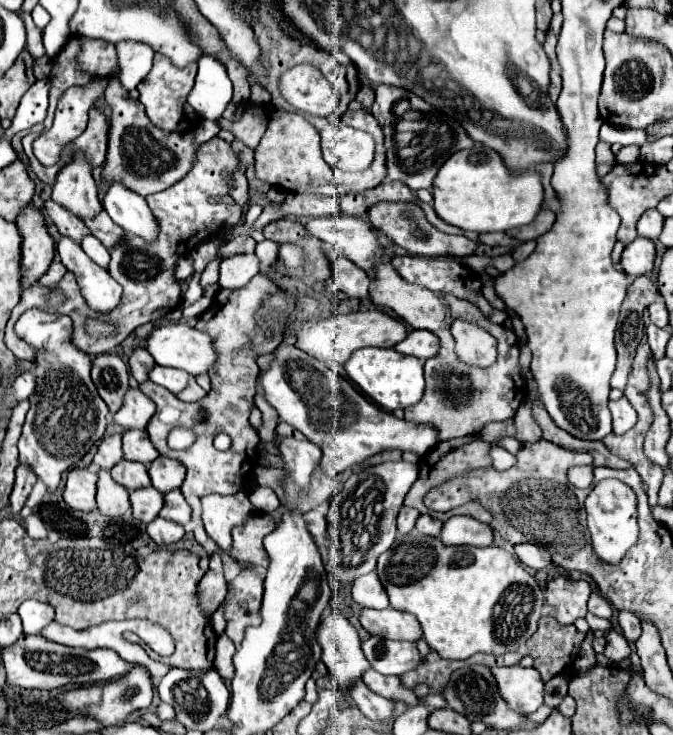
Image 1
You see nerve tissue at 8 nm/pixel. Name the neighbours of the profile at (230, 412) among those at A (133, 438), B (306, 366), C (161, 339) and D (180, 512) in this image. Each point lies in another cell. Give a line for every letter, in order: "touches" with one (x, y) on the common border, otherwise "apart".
A: touches (152, 442)
B: touches (276, 346)
C: touches (211, 344)
D: touches (182, 493)

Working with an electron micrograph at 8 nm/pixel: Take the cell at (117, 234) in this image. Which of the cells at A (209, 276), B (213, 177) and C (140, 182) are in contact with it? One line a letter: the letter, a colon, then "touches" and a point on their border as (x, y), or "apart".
A: apart
B: touches (119, 243)
C: apart

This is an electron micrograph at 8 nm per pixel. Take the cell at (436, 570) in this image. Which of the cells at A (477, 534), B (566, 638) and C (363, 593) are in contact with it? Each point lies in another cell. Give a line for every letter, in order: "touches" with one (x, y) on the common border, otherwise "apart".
A: touches (463, 545)
B: touches (534, 632)
C: touches (383, 587)

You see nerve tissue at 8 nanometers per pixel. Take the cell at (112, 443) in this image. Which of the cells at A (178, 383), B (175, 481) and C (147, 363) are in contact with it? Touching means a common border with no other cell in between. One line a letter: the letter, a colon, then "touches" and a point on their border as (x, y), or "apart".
A: apart
B: apart
C: apart

